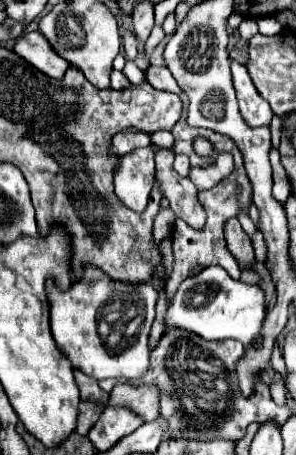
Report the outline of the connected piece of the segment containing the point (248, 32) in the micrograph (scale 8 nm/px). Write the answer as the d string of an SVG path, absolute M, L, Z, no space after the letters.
M244 19L238 27L240 38L250 40L259 30L257 23L253 19Z

